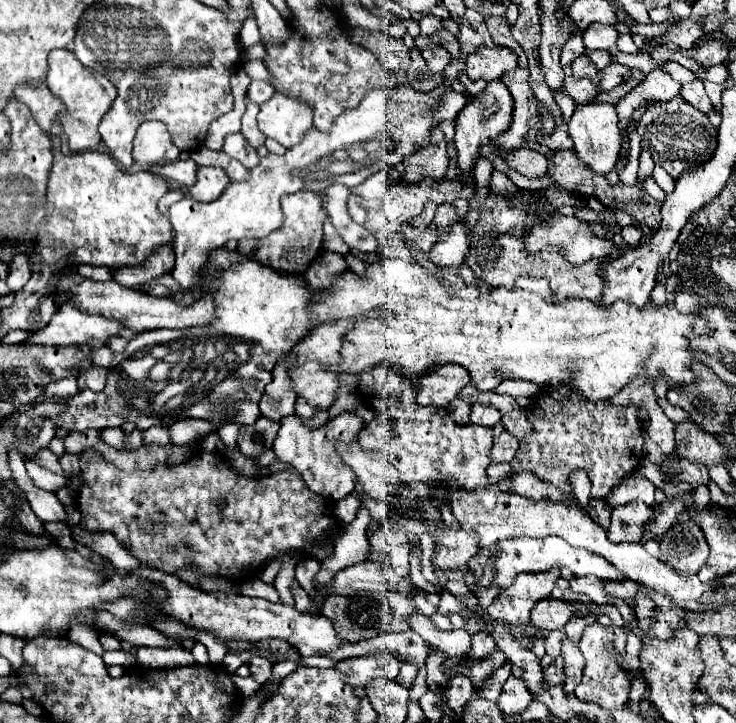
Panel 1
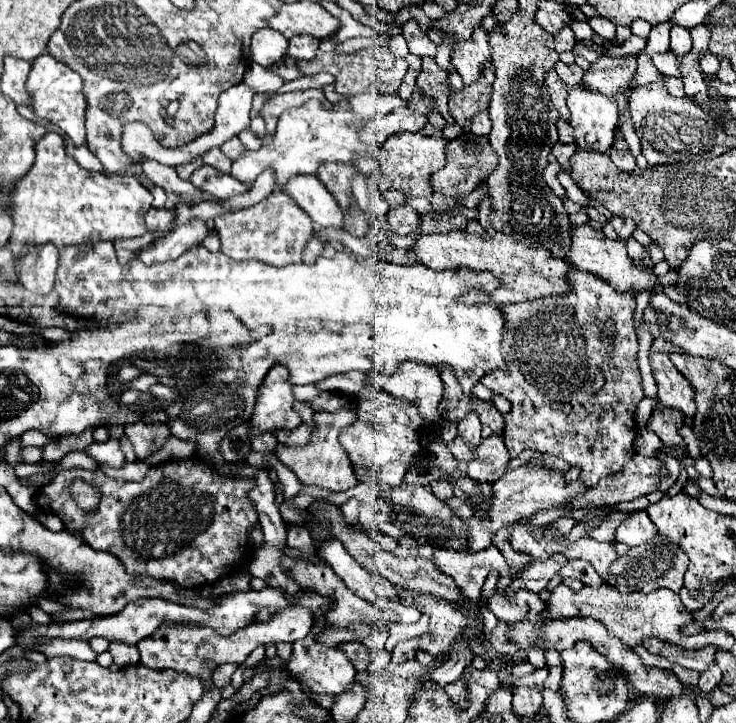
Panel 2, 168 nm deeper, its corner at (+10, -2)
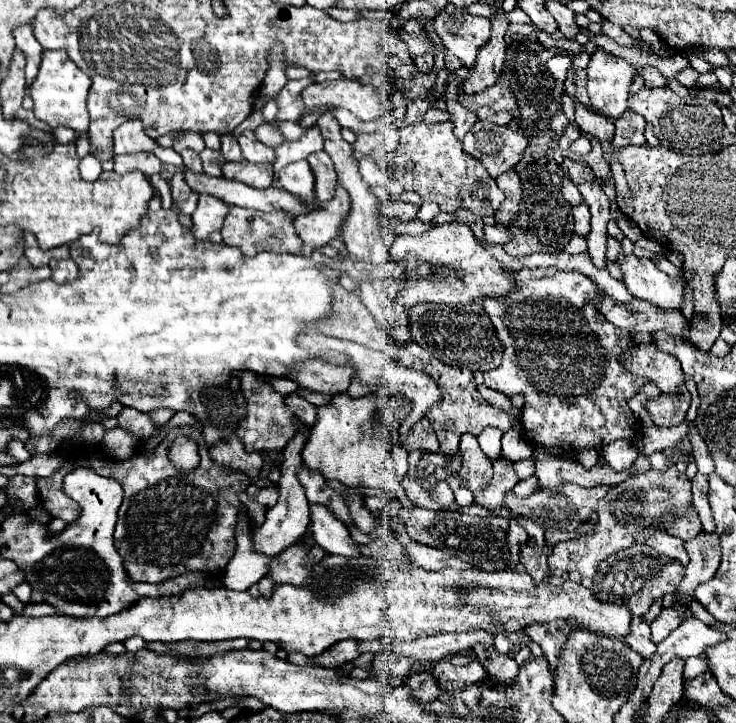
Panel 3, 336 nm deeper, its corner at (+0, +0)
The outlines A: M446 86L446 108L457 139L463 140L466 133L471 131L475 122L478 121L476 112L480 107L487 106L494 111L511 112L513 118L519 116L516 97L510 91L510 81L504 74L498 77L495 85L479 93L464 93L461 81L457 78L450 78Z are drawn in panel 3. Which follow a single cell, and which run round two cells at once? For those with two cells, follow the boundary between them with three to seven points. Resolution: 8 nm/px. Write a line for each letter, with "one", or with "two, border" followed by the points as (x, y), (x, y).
A: two, border (460, 84), (457, 90), (457, 101), (462, 106), (475, 112)

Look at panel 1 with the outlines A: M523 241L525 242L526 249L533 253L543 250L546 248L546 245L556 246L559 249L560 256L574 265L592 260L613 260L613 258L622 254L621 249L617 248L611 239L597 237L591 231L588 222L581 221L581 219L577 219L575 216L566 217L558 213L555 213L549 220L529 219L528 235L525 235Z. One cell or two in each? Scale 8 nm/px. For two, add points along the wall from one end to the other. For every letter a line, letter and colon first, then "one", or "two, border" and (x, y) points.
A: one

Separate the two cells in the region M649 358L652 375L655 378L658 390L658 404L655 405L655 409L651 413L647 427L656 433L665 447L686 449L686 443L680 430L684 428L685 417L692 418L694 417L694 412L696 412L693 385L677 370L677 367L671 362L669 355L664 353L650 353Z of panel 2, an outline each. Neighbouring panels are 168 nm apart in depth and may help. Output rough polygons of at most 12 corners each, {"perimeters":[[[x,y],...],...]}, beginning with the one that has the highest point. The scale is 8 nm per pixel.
{"perimeters":[[[650,353],[658,404],[694,417],[693,385],[669,355]],[[656,404],[648,428],[665,447],[686,449],[681,410]]]}

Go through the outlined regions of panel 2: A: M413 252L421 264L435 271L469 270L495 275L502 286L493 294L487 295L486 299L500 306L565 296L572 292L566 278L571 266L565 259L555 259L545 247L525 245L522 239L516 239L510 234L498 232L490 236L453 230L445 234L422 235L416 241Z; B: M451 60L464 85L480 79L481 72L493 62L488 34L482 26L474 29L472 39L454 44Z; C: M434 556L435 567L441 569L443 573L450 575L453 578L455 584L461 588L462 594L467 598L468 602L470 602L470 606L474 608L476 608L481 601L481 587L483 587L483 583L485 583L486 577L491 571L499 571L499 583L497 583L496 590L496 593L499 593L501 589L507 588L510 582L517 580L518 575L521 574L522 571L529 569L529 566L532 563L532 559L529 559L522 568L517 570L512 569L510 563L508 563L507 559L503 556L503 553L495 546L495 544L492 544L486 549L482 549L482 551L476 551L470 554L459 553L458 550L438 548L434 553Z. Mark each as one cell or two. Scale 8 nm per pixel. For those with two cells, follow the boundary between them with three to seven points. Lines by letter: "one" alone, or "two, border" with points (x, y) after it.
A: one
B: one
C: one

